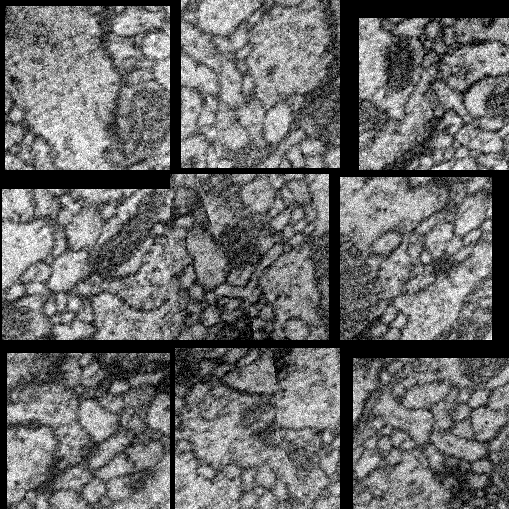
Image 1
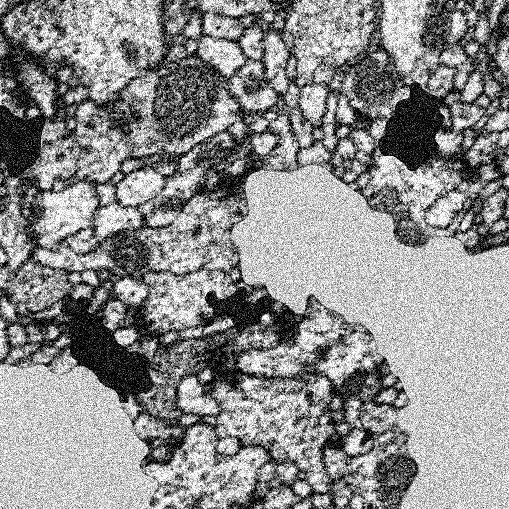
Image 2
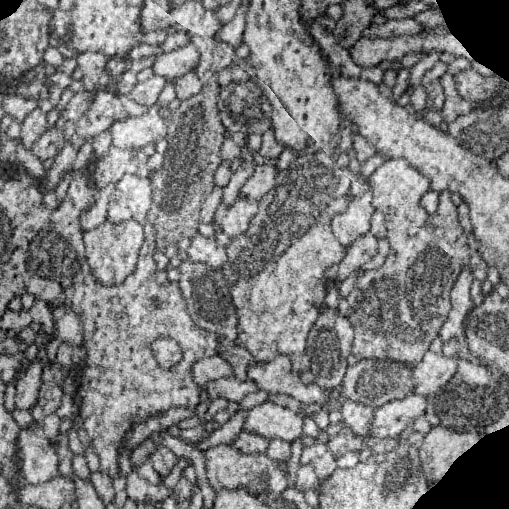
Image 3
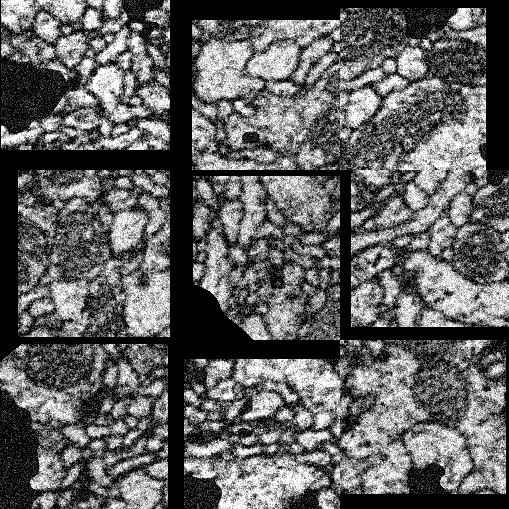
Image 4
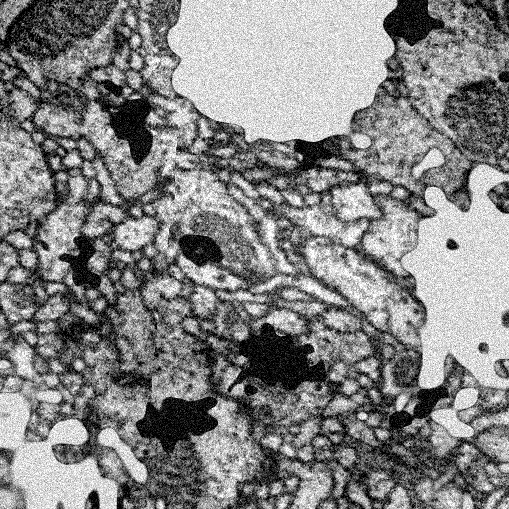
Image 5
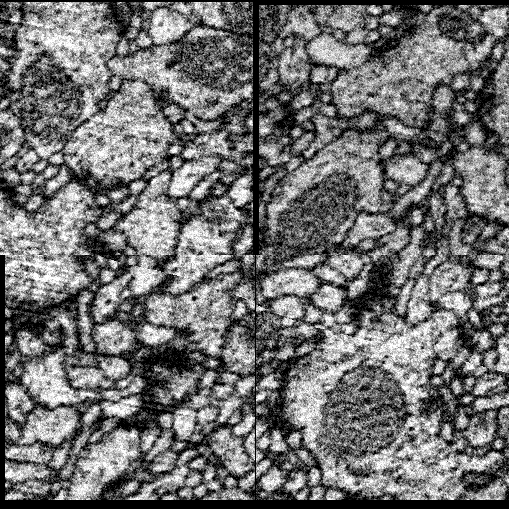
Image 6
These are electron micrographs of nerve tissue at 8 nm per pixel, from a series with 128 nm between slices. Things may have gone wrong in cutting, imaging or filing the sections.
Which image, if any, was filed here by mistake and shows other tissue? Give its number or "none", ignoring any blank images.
none

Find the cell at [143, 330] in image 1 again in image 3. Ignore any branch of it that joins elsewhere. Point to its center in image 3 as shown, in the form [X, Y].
[233, 220]

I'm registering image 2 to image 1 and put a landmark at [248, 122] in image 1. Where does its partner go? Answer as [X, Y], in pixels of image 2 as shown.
[283, 83]

